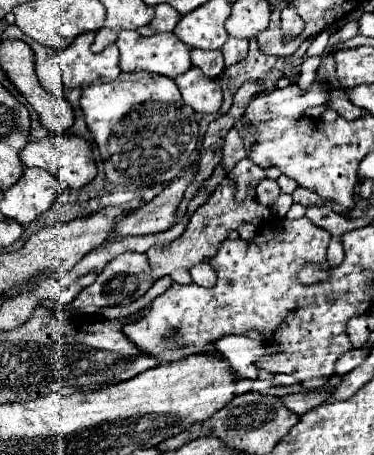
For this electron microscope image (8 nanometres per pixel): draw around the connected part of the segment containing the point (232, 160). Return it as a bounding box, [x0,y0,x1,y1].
[221,127,245,171]

